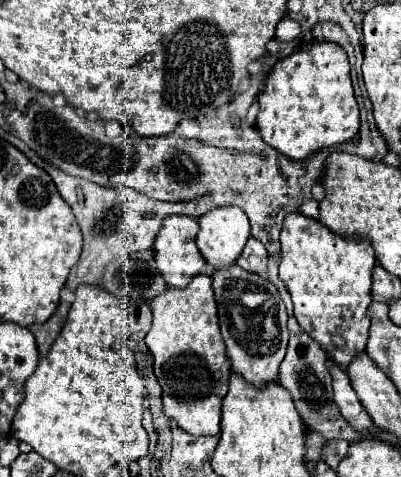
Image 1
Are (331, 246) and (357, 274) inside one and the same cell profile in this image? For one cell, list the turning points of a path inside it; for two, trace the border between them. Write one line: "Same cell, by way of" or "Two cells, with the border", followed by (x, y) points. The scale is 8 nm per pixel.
Same cell, by way of (336, 271)

